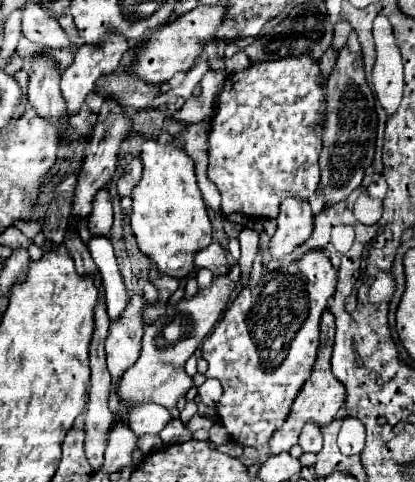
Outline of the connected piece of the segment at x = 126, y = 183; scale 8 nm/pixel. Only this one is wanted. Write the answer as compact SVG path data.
M134 158L126 166L124 174L118 180L118 194L120 196L130 196L132 190L136 188L136 184L140 182L140 178L142 178L142 162L140 162L140 158Z

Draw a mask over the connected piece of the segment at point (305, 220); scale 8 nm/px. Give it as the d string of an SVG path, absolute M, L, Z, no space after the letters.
M286 198L280 204L278 230L270 240L272 258L282 258L290 254L296 246L306 242L314 230L314 214L308 200Z

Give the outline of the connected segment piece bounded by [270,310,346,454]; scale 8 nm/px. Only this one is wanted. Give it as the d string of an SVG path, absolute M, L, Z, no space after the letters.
M326 310L326 312L322 314L320 348L318 348L318 356L316 356L312 374L310 374L310 378L304 382L304 386L300 388L298 398L294 400L292 410L290 410L290 416L286 418L284 426L270 438L270 454L280 454L280 452L290 450L290 448L298 442L300 430L302 430L302 426L304 426L306 422L314 422L314 424L318 424L318 426L330 424L330 422L336 418L338 410L342 408L342 404L344 404L344 400L346 400L346 392L344 392L344 386L340 384L340 380L332 376L332 370L330 370L330 354L326 354L326 352L332 348L332 342L334 342L334 314L332 314L330 310Z

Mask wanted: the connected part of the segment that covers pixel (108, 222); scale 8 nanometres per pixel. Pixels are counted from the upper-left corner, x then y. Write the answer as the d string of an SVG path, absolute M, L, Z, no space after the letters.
M102 188L94 202L92 202L92 212L88 216L88 226L92 234L100 234L100 236L108 236L110 228L112 228L112 202L110 202L110 194L108 188Z

